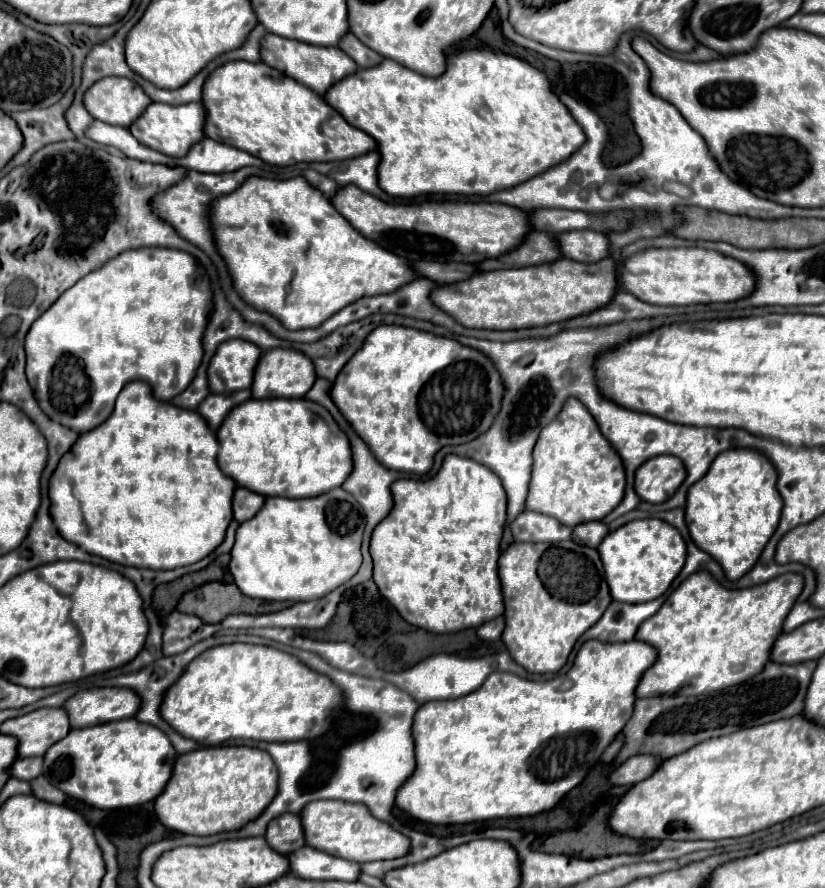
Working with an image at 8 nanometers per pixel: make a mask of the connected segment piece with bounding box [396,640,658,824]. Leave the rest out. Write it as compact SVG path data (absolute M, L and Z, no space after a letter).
M588 640L578 650L572 668L552 680L534 682L510 672L494 672L468 696L426 702L416 712L412 728L416 740L416 772L408 778L404 788L400 788L396 806L430 824L468 824L492 818L534 816L552 810L588 776L602 752L630 720L636 702L636 686L656 658L658 650L640 640L630 640L628 644Z

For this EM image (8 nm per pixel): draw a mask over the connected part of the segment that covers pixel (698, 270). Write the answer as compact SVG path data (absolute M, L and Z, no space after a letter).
M648 248L624 262L618 278L626 290L648 304L692 306L734 302L754 292L756 274L740 260L704 248Z

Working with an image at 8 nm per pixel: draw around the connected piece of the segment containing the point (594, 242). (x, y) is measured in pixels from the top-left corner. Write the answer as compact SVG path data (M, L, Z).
M564 232L558 242L564 258L576 262L598 262L610 254L610 240L600 232Z

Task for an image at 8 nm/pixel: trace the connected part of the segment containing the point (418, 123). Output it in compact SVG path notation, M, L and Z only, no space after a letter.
M464 50L450 56L448 68L440 78L428 78L392 60L382 60L374 68L358 70L340 80L324 98L348 124L364 130L378 142L382 156L380 188L400 198L426 194L486 196L506 190L564 162L586 142L582 126L552 92L544 72L524 60L492 50Z

